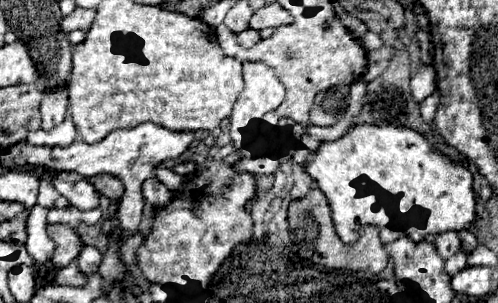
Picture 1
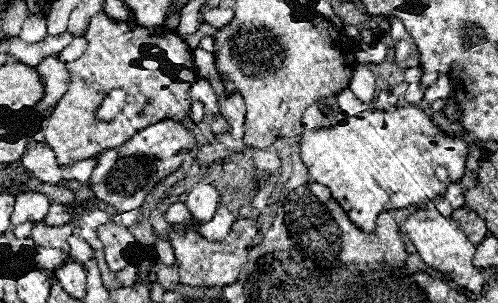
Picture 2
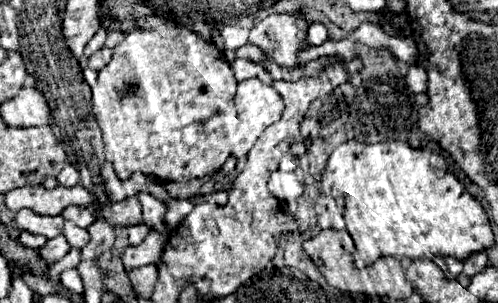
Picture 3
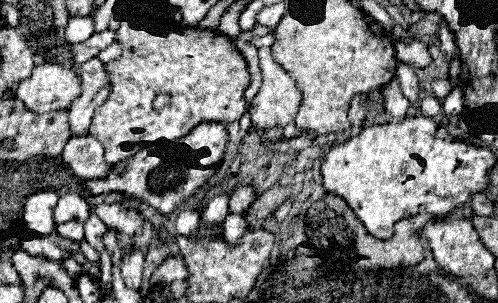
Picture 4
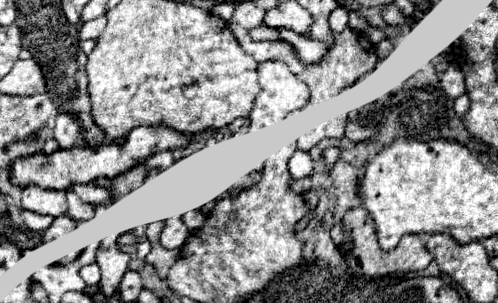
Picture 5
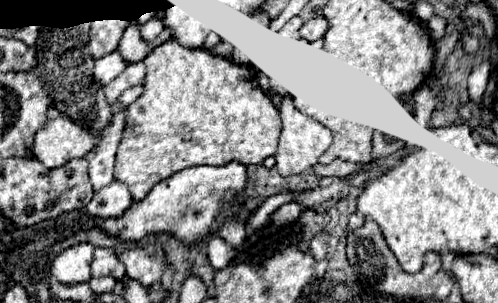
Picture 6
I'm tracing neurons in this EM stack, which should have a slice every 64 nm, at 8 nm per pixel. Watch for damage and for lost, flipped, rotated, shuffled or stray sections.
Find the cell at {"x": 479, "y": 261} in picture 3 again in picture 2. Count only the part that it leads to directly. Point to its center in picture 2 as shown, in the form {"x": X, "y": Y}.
{"x": 455, "y": 196}

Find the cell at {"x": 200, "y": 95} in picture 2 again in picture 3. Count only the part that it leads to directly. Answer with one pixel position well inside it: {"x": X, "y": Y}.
{"x": 218, "y": 248}

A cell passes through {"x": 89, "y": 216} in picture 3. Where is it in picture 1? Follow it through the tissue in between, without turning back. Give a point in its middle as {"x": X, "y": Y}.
{"x": 81, "y": 195}

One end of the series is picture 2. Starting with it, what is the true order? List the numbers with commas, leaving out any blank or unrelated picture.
2, 4, 6, 1, 5, 3

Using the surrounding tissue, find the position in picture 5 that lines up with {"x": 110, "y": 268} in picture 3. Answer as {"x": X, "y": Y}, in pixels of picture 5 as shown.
{"x": 130, "y": 257}

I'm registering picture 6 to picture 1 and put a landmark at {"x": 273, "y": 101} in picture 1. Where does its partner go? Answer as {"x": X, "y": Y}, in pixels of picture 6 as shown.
{"x": 323, "y": 146}

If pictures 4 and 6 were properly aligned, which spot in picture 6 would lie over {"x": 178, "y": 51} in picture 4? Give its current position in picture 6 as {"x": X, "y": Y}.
{"x": 209, "y": 84}

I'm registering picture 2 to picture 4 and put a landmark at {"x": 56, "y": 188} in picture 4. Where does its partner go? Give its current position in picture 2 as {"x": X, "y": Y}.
{"x": 16, "y": 190}

